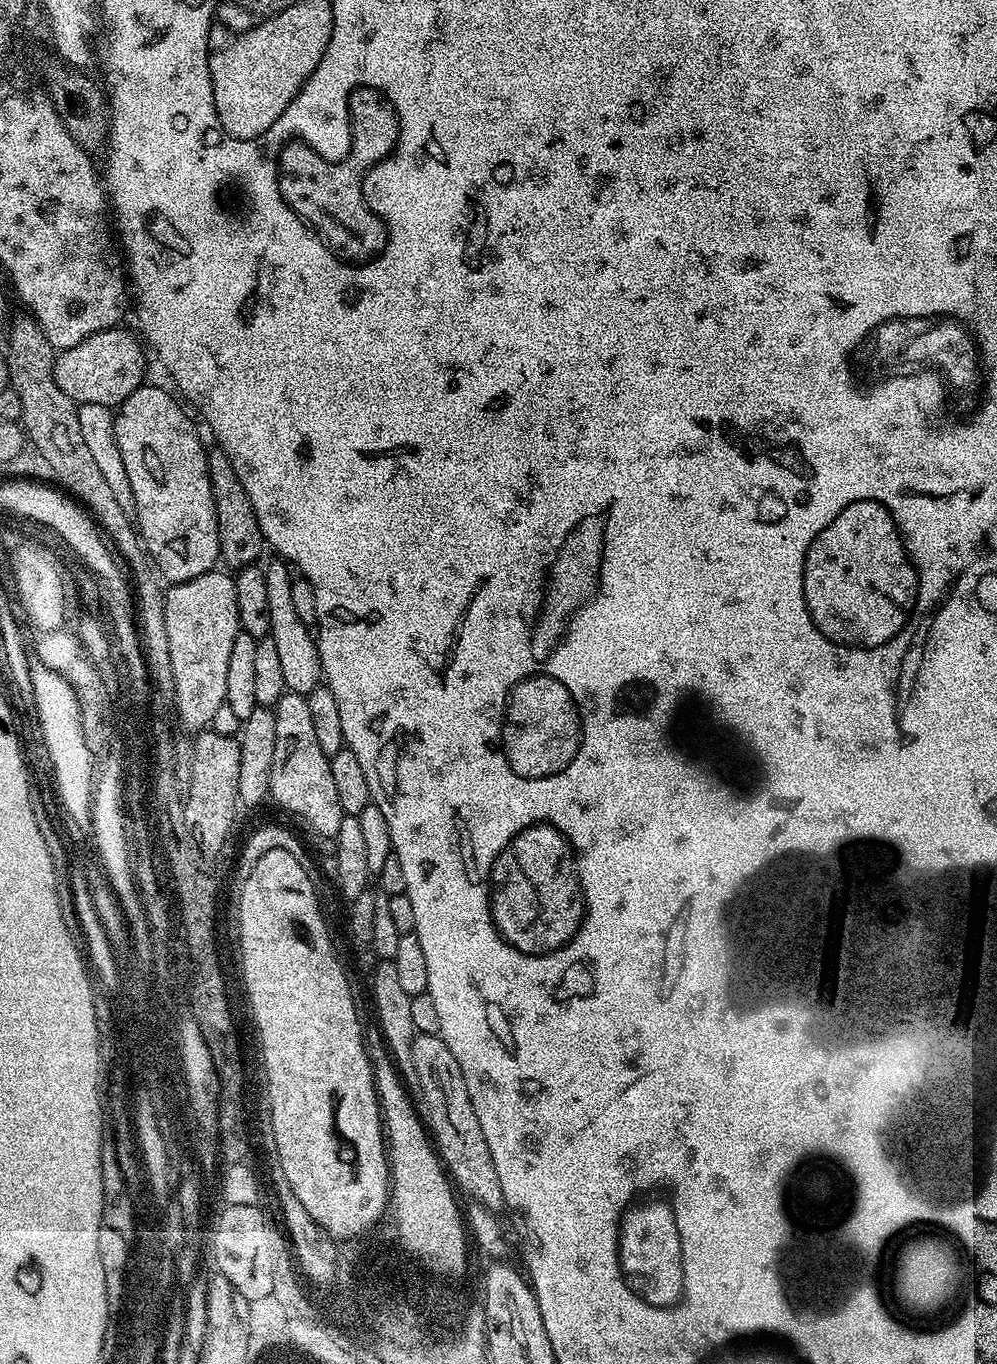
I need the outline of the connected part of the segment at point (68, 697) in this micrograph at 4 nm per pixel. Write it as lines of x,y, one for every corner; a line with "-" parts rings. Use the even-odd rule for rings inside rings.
29,651
30,682
34,684
34,700
30,703
36,709
36,720
40,723
40,736
44,739
44,748
48,751
48,760
52,763
52,772
56,775
56,792
60,795
60,804
68,811
72,820
91,819
90,795
86,784
91,772
88,751
90,746
84,737
83,722
80,720
80,708
75,690
69,681
54,669
46,666
35,651

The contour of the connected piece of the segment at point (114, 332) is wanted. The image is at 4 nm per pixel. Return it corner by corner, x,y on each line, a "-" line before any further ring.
117,326
104,332
95,332
90,334
90,338
78,342
78,346
70,346
55,353
52,362
54,382
58,382
62,394
75,400
77,405
101,404
115,409
126,398
130,398
134,390
142,387
146,380
145,345
135,335
132,337
122,329
123,327

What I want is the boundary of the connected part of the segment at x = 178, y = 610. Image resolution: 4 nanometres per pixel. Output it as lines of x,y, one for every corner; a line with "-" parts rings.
213,570
206,574
198,574
198,578
190,578
181,584
172,584
166,591
166,638
170,641
170,670
174,674
174,701
176,700
176,712
180,715
180,724
189,728
192,734
207,729
212,723
218,706
225,704
226,698
226,669
230,663
230,649
234,647
234,638
240,632
240,619
238,618
238,598
236,597
236,581
227,571

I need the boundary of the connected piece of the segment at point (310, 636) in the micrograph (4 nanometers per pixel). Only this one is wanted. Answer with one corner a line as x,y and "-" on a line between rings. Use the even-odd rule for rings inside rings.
273,559
272,565
264,568
266,574
266,591
270,605
270,638
278,649
278,659
282,665
282,682
285,689
299,696
309,696
315,688
322,684
324,671
320,661
320,651
316,645
313,629
298,614
294,607
292,583
287,574
287,566
283,559

